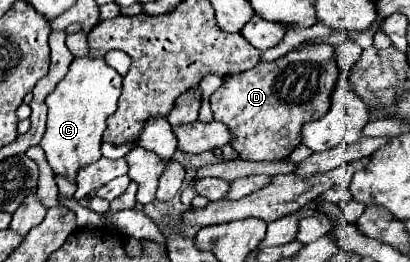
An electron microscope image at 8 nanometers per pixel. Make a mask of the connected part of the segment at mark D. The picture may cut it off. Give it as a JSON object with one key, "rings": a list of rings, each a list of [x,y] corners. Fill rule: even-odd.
{"rings":[[[314,44],[302,50],[292,50],[274,62],[260,62],[256,68],[228,78],[210,96],[214,120],[226,124],[232,132],[230,146],[238,152],[238,158],[270,162],[284,160],[302,144],[300,128],[328,112],[336,78],[338,64],[334,46]]]}

